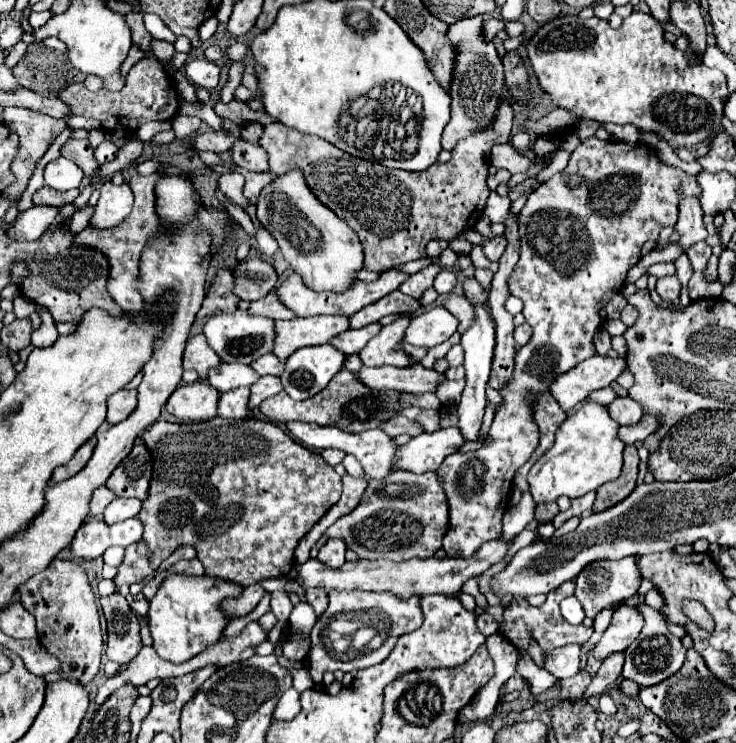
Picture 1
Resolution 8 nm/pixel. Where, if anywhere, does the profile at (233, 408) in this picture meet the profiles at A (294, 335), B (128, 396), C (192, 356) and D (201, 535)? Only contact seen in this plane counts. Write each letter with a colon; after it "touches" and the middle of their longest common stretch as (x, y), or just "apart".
A: apart
B: apart
C: apart
D: touches (232, 418)

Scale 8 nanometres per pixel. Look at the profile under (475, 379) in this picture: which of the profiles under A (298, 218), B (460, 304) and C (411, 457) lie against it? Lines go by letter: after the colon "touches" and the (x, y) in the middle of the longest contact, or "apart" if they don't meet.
A: apart
B: touches (473, 312)
C: touches (461, 433)

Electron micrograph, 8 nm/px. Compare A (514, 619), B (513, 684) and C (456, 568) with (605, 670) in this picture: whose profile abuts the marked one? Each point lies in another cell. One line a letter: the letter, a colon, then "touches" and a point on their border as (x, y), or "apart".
A: apart
B: apart
C: apart

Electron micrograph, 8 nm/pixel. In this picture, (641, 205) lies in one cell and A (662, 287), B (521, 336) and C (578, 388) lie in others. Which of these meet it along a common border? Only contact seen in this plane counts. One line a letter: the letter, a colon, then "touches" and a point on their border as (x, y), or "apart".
A: apart
B: touches (530, 337)
C: touches (569, 369)

